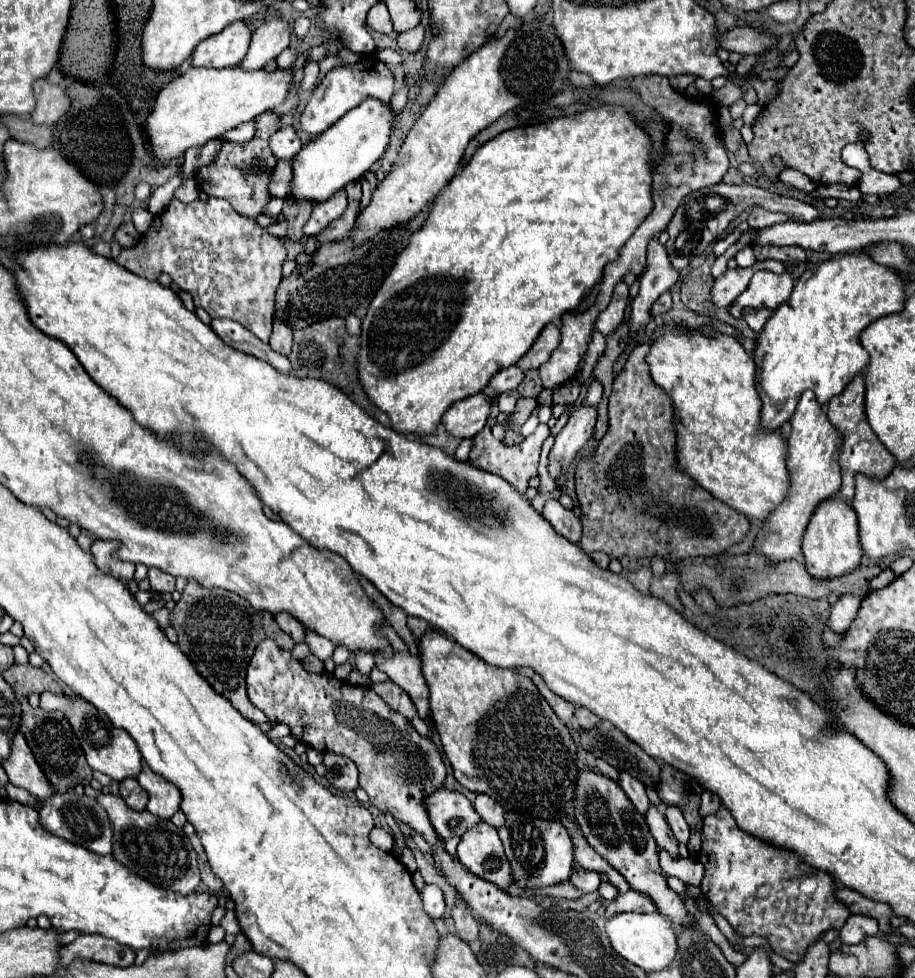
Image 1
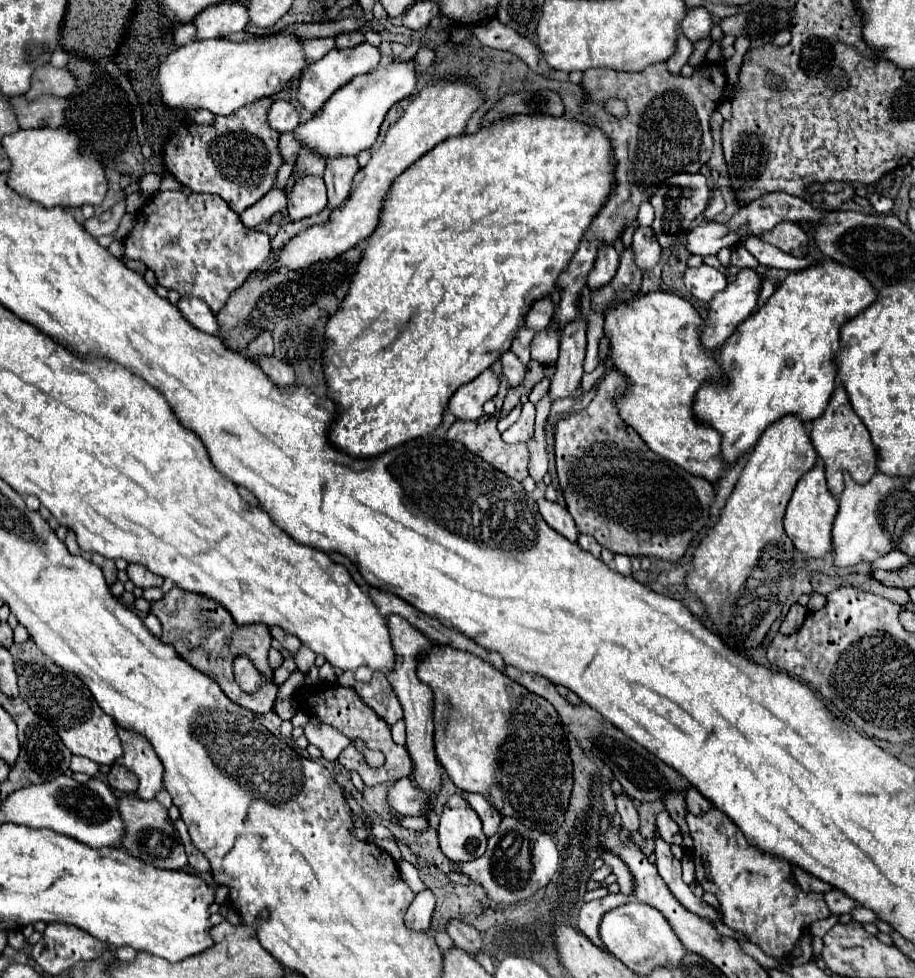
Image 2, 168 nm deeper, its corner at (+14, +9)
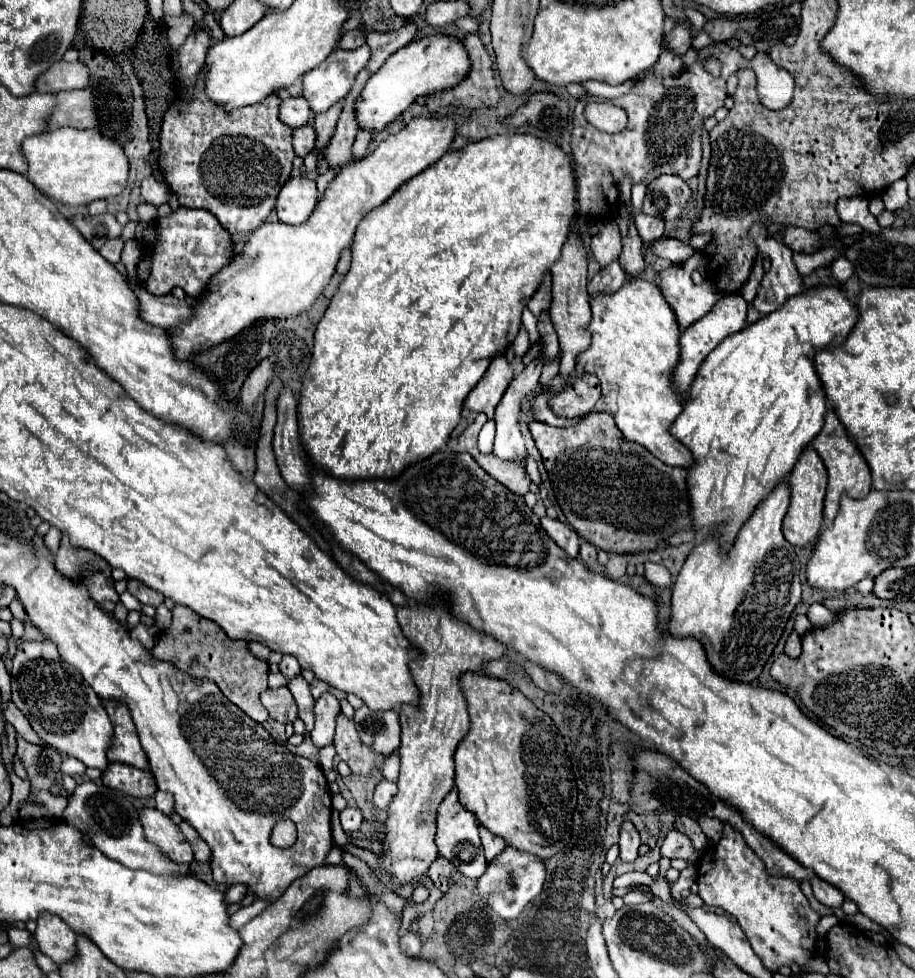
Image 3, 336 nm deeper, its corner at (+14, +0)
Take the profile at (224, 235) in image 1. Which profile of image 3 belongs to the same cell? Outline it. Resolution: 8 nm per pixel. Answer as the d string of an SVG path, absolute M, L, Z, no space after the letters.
M180 206L170 216L158 218L154 224L158 240L150 244L152 272L144 282L154 296L166 296L174 286L180 286L190 298L198 300L208 288L208 282L234 260L234 242L230 232L218 222L212 212Z

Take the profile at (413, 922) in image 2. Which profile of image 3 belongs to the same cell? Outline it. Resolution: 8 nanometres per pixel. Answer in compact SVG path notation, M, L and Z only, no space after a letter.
M408 930L400 936L400 948L404 952L408 952L410 956L420 956L420 948L422 948L422 940L420 934L414 930Z

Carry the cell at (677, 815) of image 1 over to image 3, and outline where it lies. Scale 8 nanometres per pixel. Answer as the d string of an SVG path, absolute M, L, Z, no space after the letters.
M668 830L662 846L660 846L660 852L664 858L684 858L684 860L690 860L692 864L696 864L698 860L698 854L694 852L692 844L690 844L690 838L684 836L682 832L678 830Z

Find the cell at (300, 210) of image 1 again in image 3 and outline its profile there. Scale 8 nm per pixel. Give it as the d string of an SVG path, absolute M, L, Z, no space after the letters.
M334 104L334 108L326 110L322 116L316 116L314 118L314 130L316 130L316 150L322 150L330 140L332 140L332 134L334 134L334 126L338 122L338 116L342 112L342 104Z

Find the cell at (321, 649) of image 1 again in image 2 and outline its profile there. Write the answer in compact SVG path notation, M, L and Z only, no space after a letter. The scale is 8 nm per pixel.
M300 647L298 655L294 657L296 667L298 667L298 671L300 671L302 675L308 675L308 671L310 671L312 665L314 665L314 659L316 659L316 655L314 655L308 647Z

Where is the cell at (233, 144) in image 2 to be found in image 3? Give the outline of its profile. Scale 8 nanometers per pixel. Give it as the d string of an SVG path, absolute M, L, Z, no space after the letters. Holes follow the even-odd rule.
M202 72L198 74L192 102L184 104L176 98L166 110L160 134L158 166L168 186L178 194L180 206L210 210L220 224L230 230L230 234L248 234L266 222L276 204L278 192L290 178L294 160L292 130L278 120L278 104L280 98L270 96L270 100L264 100L262 104L252 104L250 108L240 108L238 112L218 112L218 108L202 96ZM180 174L184 174L184 178L178 182Z

